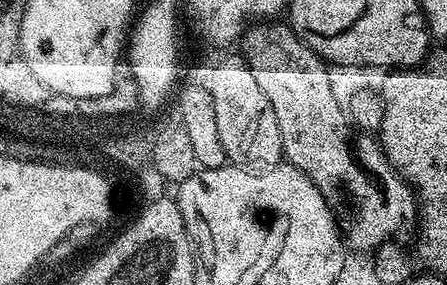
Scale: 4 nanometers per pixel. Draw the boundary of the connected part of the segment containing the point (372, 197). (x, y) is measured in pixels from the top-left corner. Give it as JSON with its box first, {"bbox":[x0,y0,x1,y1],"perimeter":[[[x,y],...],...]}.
{"bbox":[241,24,417,251],"perimeter":[[[255,24],[246,31],[241,47],[247,55],[247,67],[253,72],[261,92],[269,104],[273,104],[273,112],[277,112],[277,124],[281,128],[283,153],[286,161],[297,167],[305,176],[313,180],[313,184],[325,196],[325,200],[335,211],[335,221],[339,224],[339,232],[343,241],[352,251],[378,251],[379,247],[390,243],[394,234],[399,234],[407,225],[417,218],[417,199],[410,184],[401,177],[389,164],[383,147],[379,145],[376,135],[371,132],[356,132],[349,121],[348,111],[339,103],[335,95],[335,86],[331,83],[328,63],[318,54],[314,54],[298,36],[290,25]]]}

